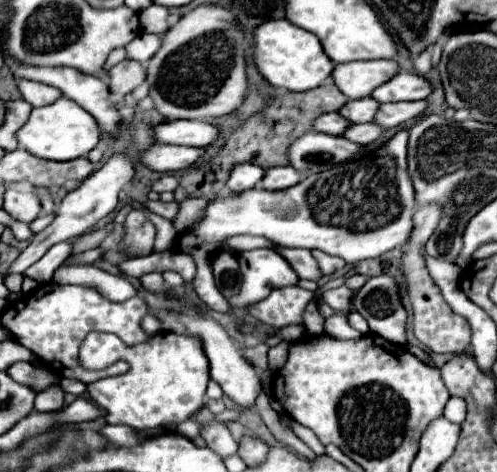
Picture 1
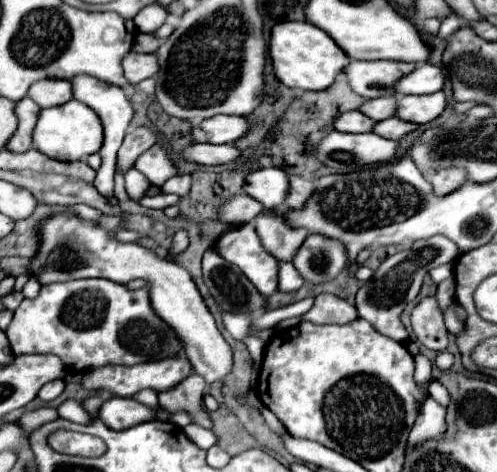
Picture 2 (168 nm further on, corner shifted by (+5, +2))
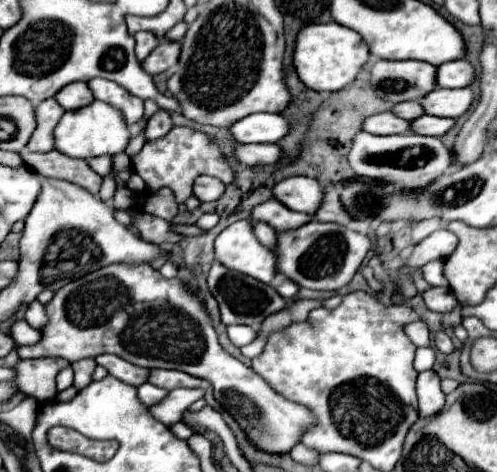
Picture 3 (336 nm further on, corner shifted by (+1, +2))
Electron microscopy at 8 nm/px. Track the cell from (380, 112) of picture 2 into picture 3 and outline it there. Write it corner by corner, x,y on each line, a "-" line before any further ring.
406,101
406,103
400,103
400,105
394,105
392,113
396,113
398,117
404,117
408,121
414,121
418,117
424,115
424,109
418,101

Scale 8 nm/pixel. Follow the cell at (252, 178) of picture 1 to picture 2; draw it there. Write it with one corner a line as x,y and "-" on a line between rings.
282,169
250,171
244,183
244,193
258,199
266,209
282,205
288,193
288,175

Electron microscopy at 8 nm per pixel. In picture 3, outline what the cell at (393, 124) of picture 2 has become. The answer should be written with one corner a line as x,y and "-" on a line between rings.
424,115
424,117
418,117
418,119
412,121
412,125
416,125
416,129
412,129
412,133
424,133
424,135
442,137
442,135
446,135
454,127
454,123
456,123
456,119

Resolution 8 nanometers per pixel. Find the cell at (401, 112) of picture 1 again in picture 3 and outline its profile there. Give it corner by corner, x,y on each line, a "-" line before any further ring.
470,87
464,89
434,89
426,97
420,99
420,105
424,105
424,111
428,115
438,117
460,117
464,115
474,101
474,93

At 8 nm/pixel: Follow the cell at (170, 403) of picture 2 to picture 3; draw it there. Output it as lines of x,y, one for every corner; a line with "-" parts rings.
152,369
148,375
148,381
162,389
176,389
176,387
200,387
202,381
180,371
168,371
168,369

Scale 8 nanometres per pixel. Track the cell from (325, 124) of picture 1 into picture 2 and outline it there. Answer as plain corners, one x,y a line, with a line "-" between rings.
346,111
334,121
334,129
344,133
368,133
372,125
372,119
364,117
360,111

